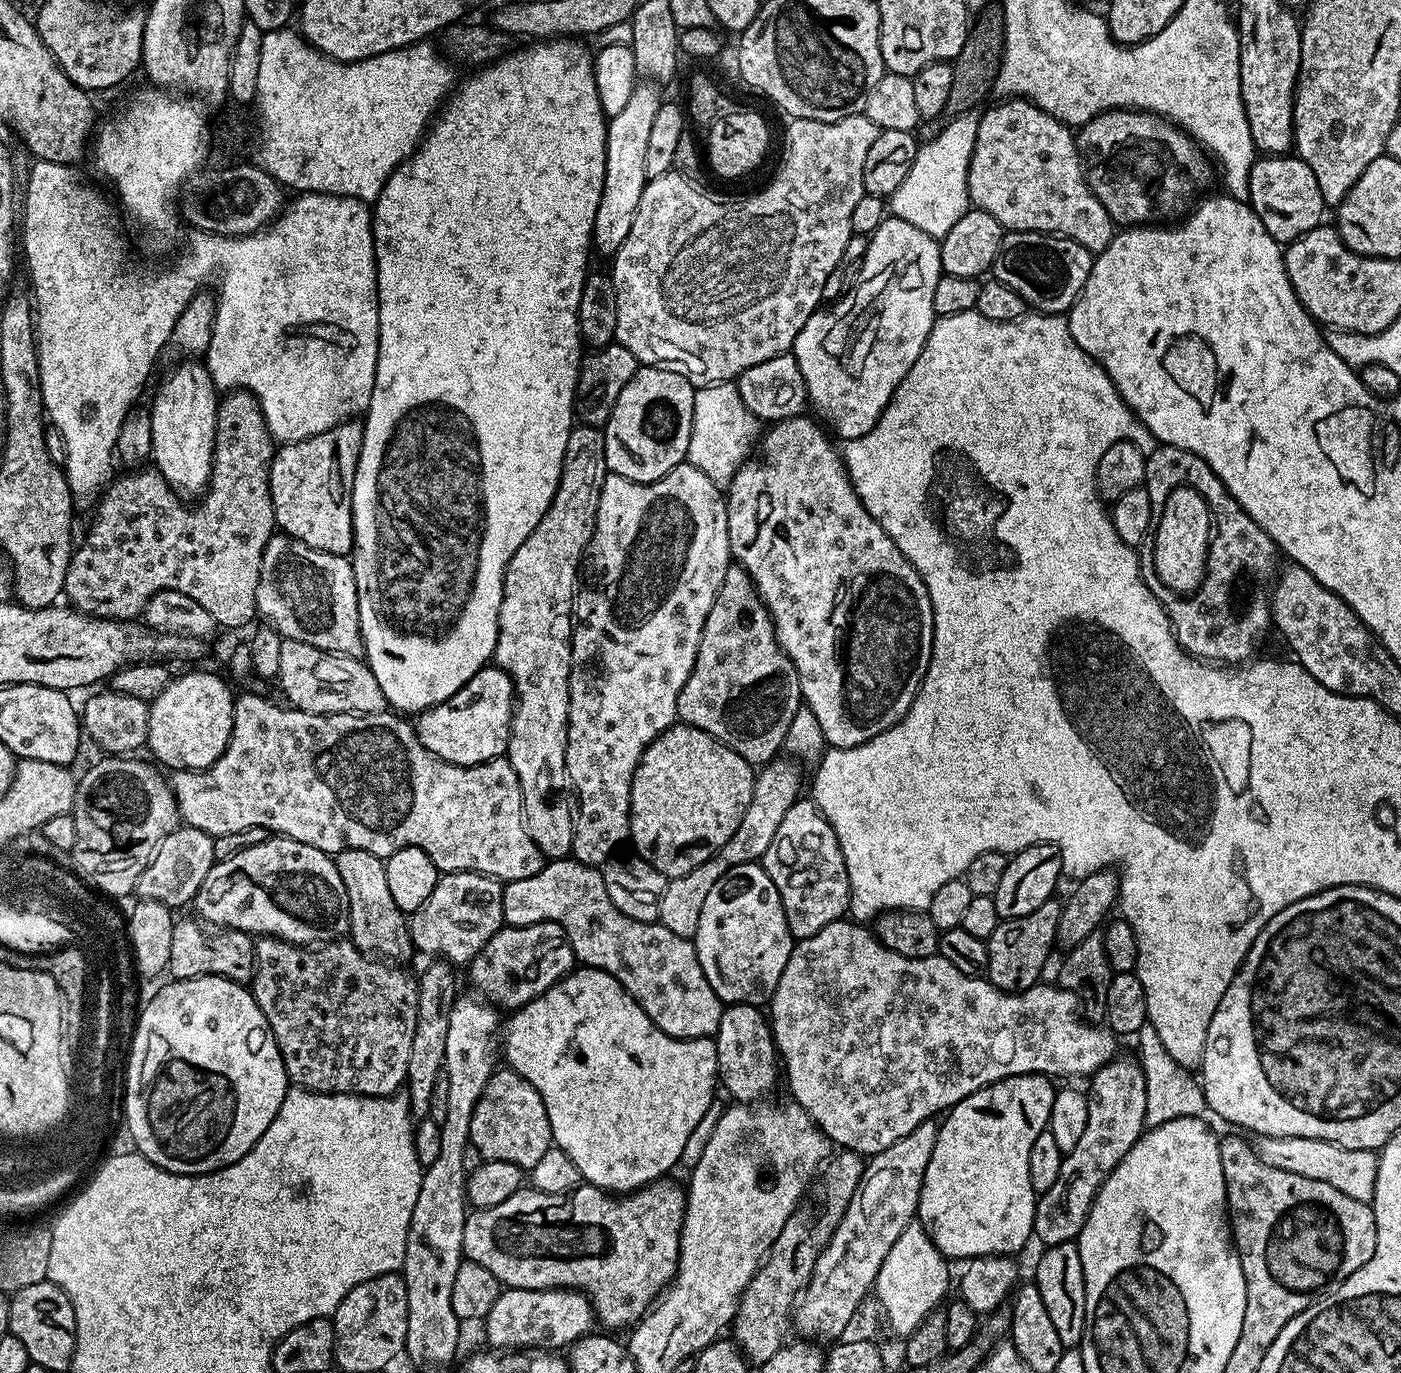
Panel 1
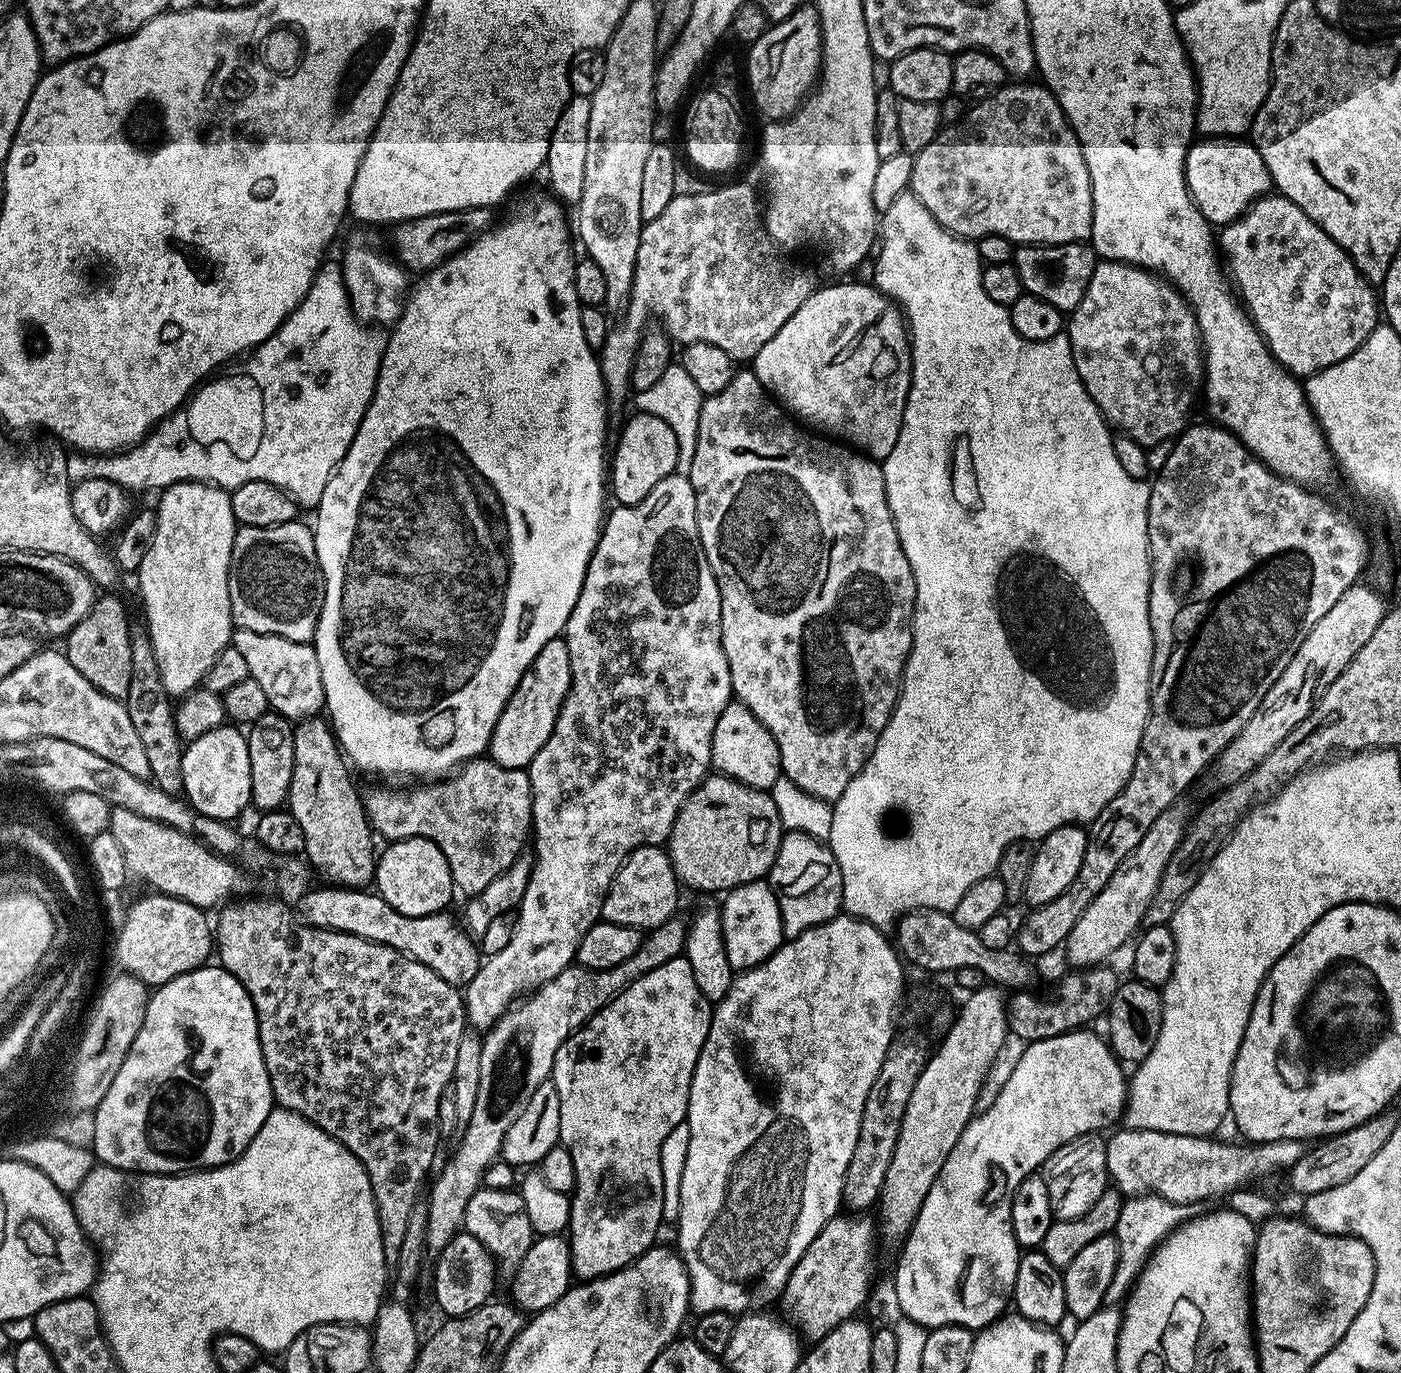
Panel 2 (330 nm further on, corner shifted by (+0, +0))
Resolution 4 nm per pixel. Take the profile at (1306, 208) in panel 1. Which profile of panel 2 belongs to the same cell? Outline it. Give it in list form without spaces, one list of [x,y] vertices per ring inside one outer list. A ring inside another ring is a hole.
[[[1244,138],[1197,139],[1186,154],[1184,177],[1193,202],[1213,226],[1223,226],[1234,222],[1252,207],[1255,200],[1260,200],[1273,191],[1272,175],[1270,170],[1266,170],[1266,162],[1262,162],[1262,154],[1258,154],[1254,145]]]

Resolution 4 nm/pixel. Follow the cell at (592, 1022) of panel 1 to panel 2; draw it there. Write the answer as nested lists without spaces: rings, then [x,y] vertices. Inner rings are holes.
[[[681,954],[670,958],[670,962],[642,974],[633,984],[626,985],[605,1008],[594,1013],[577,1032],[568,1036],[566,1042],[562,1042],[562,1046],[556,1052],[550,1082],[558,1090],[560,1144],[570,1154],[570,1158],[574,1158],[574,1174],[576,1175],[576,1190],[570,1196],[572,1216],[568,1219],[566,1236],[570,1241],[572,1270],[581,1281],[587,1282],[597,1280],[599,1276],[610,1276],[613,1272],[618,1272],[627,1264],[632,1263],[633,1260],[637,1260],[643,1252],[647,1252],[657,1243],[656,1231],[659,1230],[664,1220],[662,1158],[660,1157],[662,1144],[666,1141],[666,1136],[679,1123],[684,1122],[688,1115],[692,1075],[698,1058],[702,1054],[702,1046],[708,1037],[713,1011],[713,1005],[704,997],[702,990],[698,990],[698,982],[694,982],[694,970],[690,970],[687,956]]]

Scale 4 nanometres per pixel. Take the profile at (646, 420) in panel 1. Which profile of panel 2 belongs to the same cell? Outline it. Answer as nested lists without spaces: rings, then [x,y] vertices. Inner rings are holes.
[[[637,411],[635,415],[625,422],[616,453],[610,456],[610,492],[616,495],[617,505],[642,502],[662,478],[676,472],[678,438],[674,438],[674,430],[662,418],[654,418],[654,414]]]

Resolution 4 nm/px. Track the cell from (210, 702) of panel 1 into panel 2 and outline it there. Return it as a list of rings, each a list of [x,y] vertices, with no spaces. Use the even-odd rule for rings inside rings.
[[[225,726],[215,728],[202,738],[187,741],[181,754],[181,772],[183,795],[193,811],[200,812],[206,818],[214,818],[225,822],[235,821],[235,816],[240,816],[252,803],[250,790],[250,750],[248,749],[247,735],[239,727]]]

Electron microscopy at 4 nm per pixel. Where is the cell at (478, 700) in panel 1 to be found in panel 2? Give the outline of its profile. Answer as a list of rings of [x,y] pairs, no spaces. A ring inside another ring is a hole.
[[[562,638],[546,642],[538,658],[534,658],[526,674],[522,674],[522,682],[518,682],[514,694],[506,702],[498,718],[498,726],[494,726],[487,750],[487,755],[494,763],[503,768],[527,769],[538,750],[546,746],[571,681],[570,650],[566,642]]]

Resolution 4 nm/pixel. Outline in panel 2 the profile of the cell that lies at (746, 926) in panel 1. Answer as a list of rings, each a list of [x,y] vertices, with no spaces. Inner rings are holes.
[[[764,880],[740,884],[737,888],[731,889],[723,900],[720,921],[722,922],[722,938],[726,946],[726,958],[730,966],[734,970],[743,970],[769,960],[786,939],[780,907],[776,896],[772,893],[771,884]]]

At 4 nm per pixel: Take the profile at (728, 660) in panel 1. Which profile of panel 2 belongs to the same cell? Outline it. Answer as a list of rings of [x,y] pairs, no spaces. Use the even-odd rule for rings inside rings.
[[[729,702],[726,710],[722,710],[722,714],[718,714],[718,722],[714,726],[712,735],[710,754],[712,755],[712,768],[719,775],[734,778],[751,788],[769,790],[782,775],[778,742],[774,742],[774,736],[770,734],[770,730],[766,730],[766,726],[762,726],[762,722],[758,722],[758,718],[754,718],[752,711],[739,702]]]

